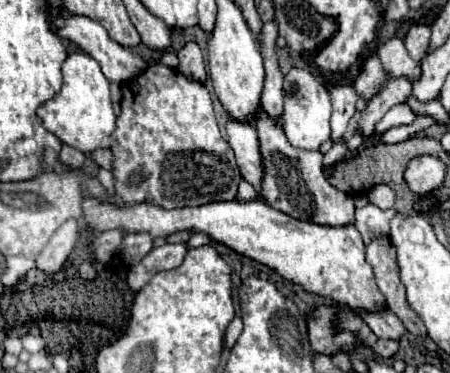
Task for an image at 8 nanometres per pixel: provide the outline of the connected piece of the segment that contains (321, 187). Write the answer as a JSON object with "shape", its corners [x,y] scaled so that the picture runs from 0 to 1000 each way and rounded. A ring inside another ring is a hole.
{"shape":[[[580,300],[576,316],[567,322],[576,381],[580,381],[580,413],[584,413],[584,440],[589,440],[589,477],[584,477],[584,531],[598,552],[611,552],[616,563],[629,563],[633,574],[713,601],[713,606],[776,606],[789,601],[789,558],[784,536],[740,504],[722,472],[718,472],[718,408],[709,402],[669,402],[656,397],[638,381],[629,349],[589,306]],[[660,461],[669,466],[669,483],[678,499],[660,499]]]}

